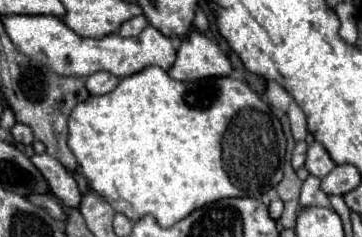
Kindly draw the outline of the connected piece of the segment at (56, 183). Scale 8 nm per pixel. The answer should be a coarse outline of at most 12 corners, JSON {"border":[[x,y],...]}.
{"border":[[33,155],[51,193],[79,209],[81,191],[71,173],[51,155]]}

